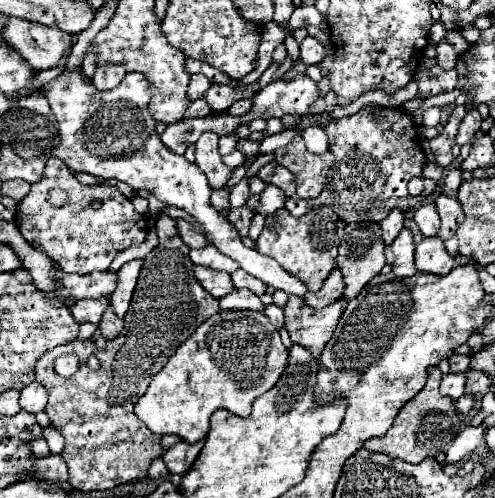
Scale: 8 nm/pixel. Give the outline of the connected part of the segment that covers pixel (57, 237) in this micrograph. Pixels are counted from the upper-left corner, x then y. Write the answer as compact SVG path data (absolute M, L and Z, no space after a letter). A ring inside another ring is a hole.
M50 158L46 162L42 180L34 182L28 196L16 206L14 222L30 244L36 244L42 252L48 252L48 256L52 256L52 260L56 260L64 272L76 274L108 270L118 252L130 248L132 244L142 244L148 232L148 220L144 214L138 214L136 222L134 206L126 196L122 196L116 188L80 184L68 166L58 158ZM54 188L60 188L68 194L68 202L64 206L50 206L48 194ZM94 198L104 202L100 210L90 208Z

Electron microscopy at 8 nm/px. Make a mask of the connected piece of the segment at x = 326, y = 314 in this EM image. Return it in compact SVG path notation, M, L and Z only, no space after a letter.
M290 296L288 304L284 306L284 326L290 332L294 344L308 348L312 356L318 358L326 342L332 338L334 328L338 326L338 320L344 312L344 306L344 296L322 310L310 308L300 296Z

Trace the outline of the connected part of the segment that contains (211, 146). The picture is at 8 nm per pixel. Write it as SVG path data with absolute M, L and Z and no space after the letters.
M204 132L196 142L196 164L206 174L208 184L212 188L222 188L230 178L232 168L222 162L218 152L218 136L216 132Z

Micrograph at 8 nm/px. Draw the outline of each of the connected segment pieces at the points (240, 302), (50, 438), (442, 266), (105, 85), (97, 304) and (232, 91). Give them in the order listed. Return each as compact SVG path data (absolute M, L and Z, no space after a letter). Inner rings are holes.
M234 288L228 296L222 296L220 300L220 308L222 310L264 310L264 304L258 300L258 296L254 292L248 292L246 288Z
M51 425L42 430L43 437L46 438L50 452L53 454L61 454L65 443L62 435Z
M432 236L416 244L416 268L428 274L448 274L454 268L454 258L446 252L444 240Z
M100 64L96 66L94 70L94 76L92 76L92 84L98 88L98 90L112 90L114 86L118 86L122 82L126 74L126 66L124 64Z
M102 296L102 298L84 298L84 300L76 300L76 304L72 306L72 316L78 320L78 322L92 322L92 324L98 324L100 322L100 316L106 312L108 308L108 296Z
M212 84L208 88L208 92L204 94L204 100L208 102L208 106L214 112L222 112L228 110L236 100L240 98L250 98L250 90L238 90L238 88L230 88L230 86L220 86L220 84Z

